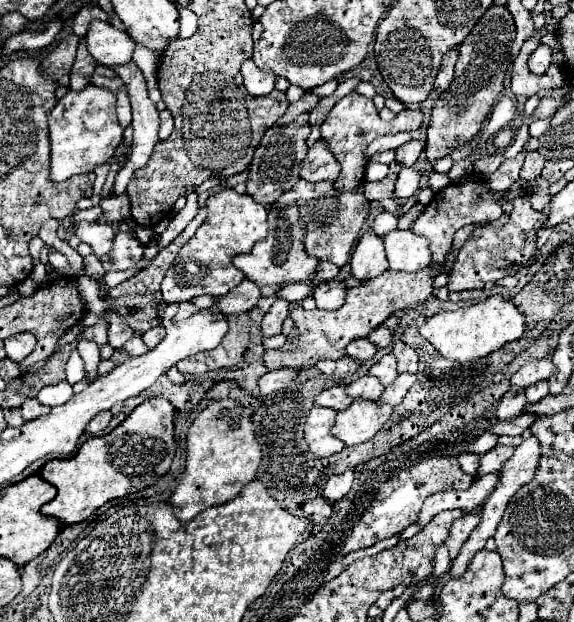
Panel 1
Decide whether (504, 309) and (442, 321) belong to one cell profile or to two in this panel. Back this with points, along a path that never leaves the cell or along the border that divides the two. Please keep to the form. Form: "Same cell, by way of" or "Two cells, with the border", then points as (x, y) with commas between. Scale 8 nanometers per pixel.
Same cell, by way of (506, 316)

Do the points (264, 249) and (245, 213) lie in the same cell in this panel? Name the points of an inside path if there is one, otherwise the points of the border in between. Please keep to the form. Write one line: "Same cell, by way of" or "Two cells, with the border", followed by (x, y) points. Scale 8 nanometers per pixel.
Two cells, with the border (246, 277), (233, 264), (233, 258), (239, 254), (251, 252), (253, 246), (259, 240), (267, 237), (269, 231), (268, 215), (270, 212)

